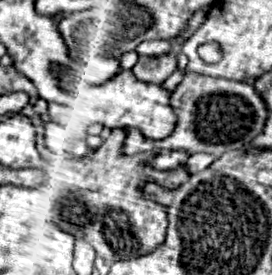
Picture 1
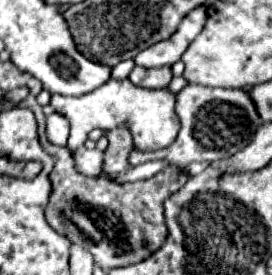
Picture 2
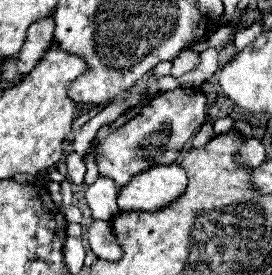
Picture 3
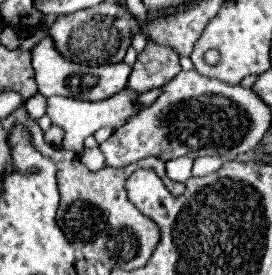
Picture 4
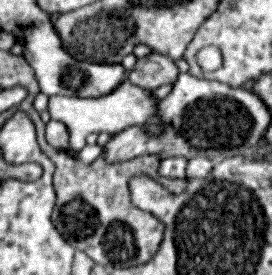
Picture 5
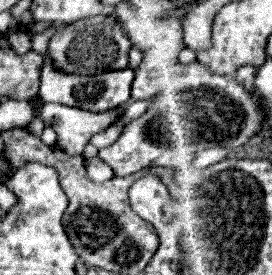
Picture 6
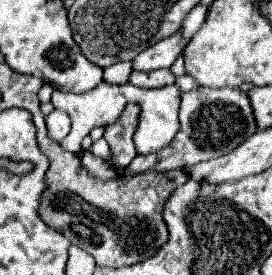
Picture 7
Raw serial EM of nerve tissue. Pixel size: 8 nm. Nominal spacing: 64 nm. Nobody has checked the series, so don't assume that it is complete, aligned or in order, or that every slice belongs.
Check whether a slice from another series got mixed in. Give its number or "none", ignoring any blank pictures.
3

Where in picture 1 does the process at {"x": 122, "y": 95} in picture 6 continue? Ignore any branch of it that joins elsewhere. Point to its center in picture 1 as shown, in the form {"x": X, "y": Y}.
{"x": 38, "y": 53}

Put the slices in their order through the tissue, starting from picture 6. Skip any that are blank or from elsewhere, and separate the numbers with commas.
6, 4, 5, 1, 2, 7

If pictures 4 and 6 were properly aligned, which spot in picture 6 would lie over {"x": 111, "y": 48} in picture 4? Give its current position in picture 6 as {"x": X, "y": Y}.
{"x": 113, "y": 54}

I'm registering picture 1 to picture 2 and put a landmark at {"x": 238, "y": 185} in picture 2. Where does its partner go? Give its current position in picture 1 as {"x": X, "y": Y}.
{"x": 241, "y": 178}

